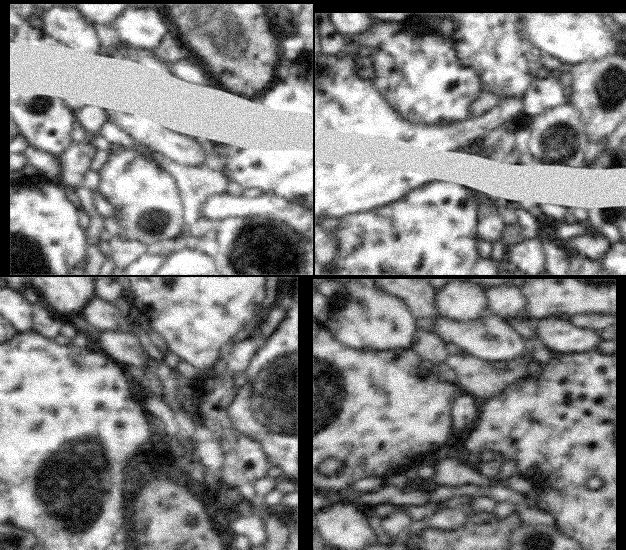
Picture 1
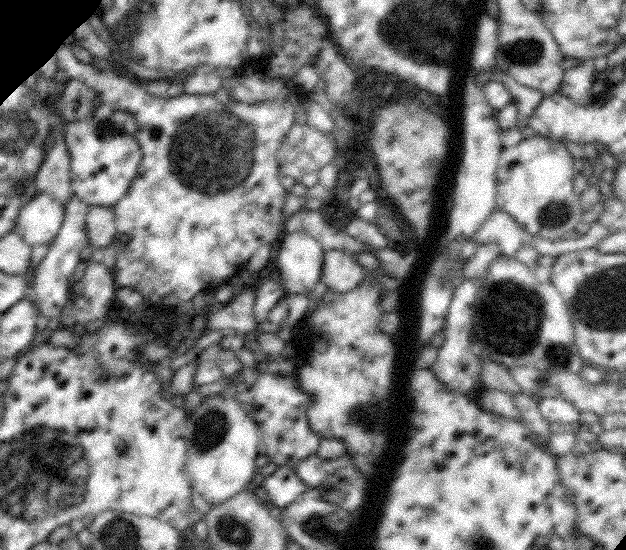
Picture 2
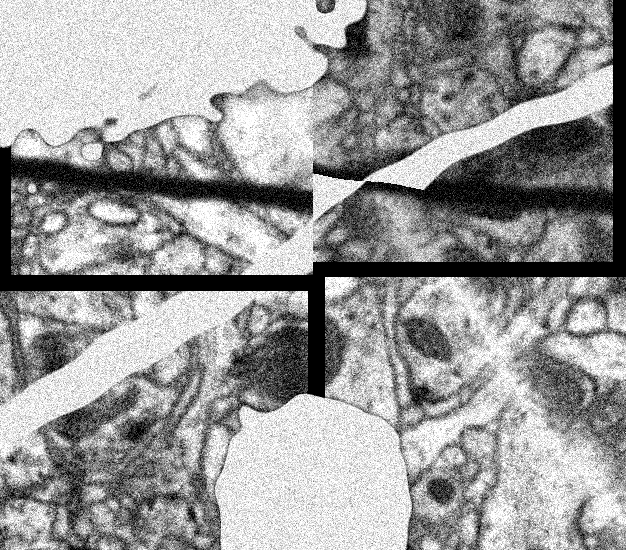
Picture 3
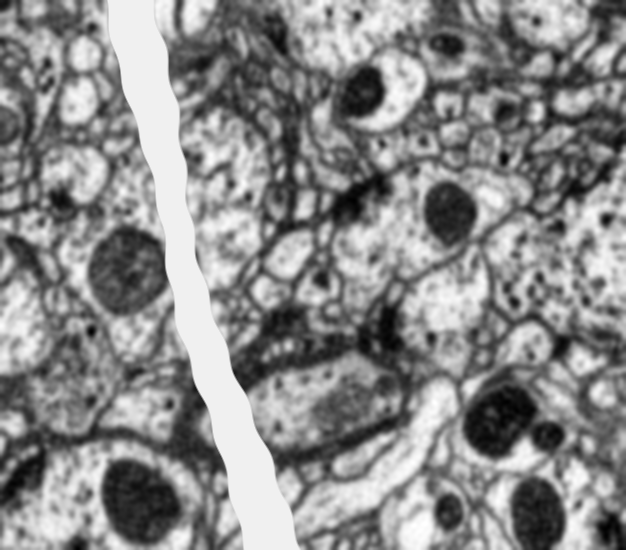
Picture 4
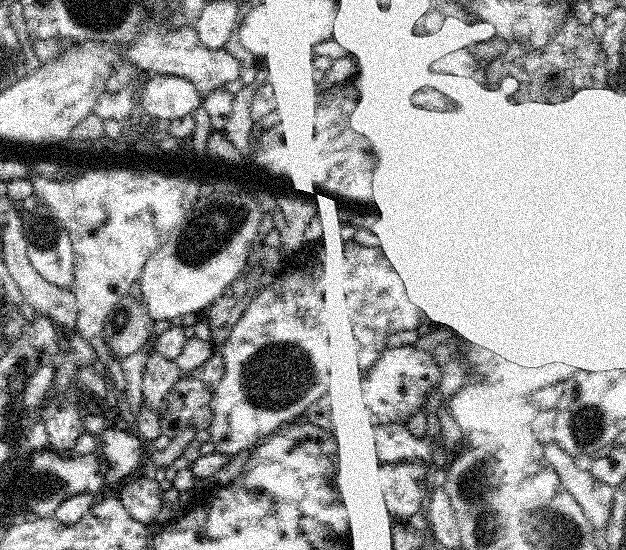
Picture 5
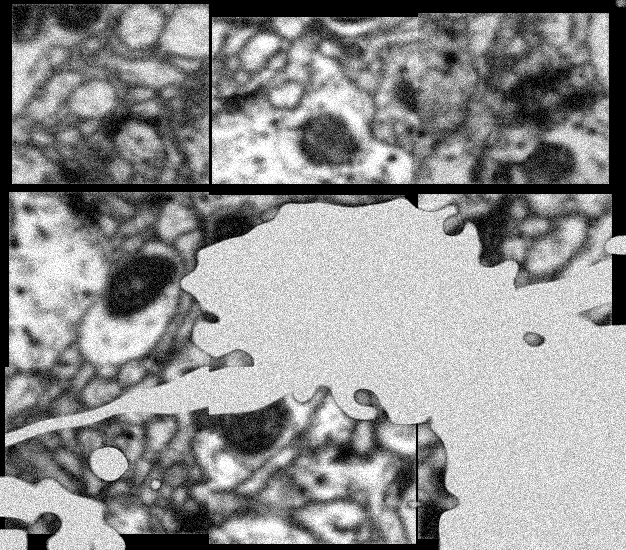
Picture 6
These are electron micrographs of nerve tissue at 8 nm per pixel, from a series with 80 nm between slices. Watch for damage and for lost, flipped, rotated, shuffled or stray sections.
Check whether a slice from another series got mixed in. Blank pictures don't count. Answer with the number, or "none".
3

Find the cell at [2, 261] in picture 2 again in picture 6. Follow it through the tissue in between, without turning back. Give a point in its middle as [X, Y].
[141, 27]

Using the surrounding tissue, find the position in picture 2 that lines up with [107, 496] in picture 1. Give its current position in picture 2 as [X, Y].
[428, 66]

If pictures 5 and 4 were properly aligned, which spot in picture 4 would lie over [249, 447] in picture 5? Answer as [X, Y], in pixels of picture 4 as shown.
[518, 215]

